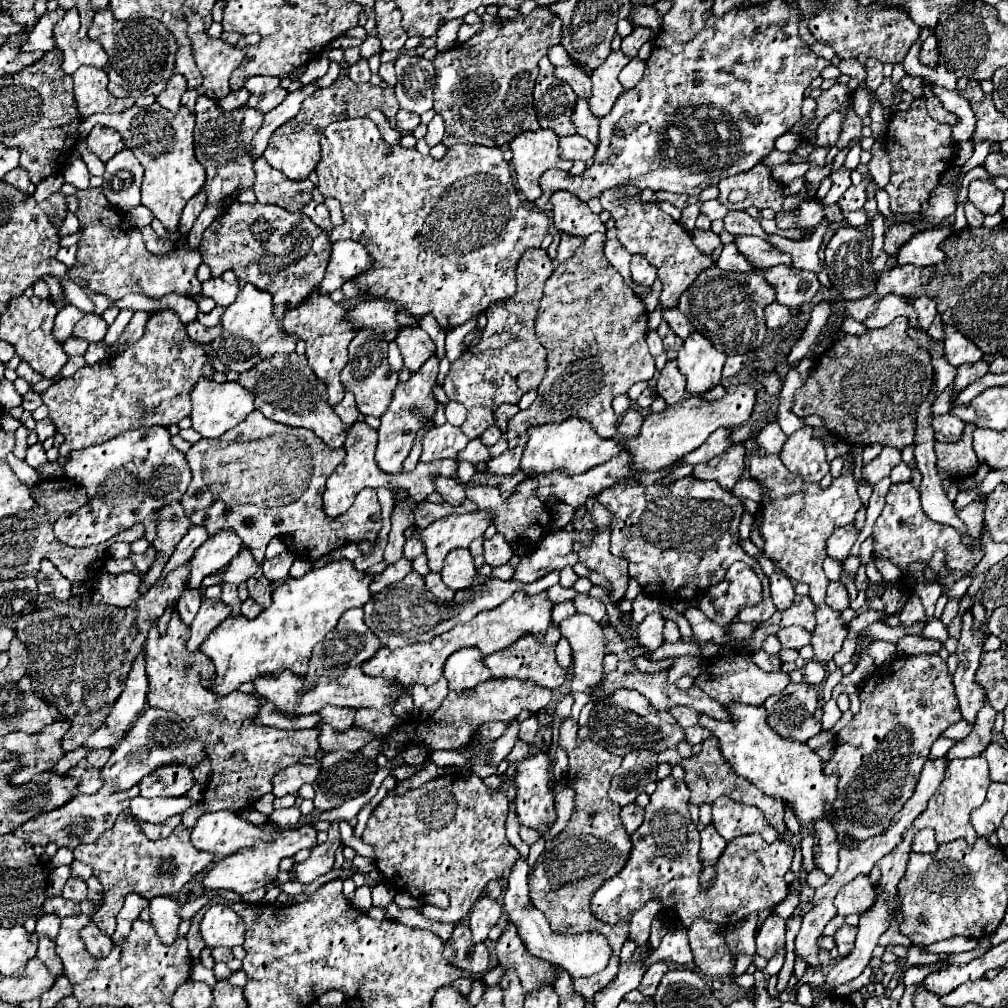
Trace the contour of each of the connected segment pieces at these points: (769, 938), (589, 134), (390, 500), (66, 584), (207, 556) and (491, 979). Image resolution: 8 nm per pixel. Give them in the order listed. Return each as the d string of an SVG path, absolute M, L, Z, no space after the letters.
M771 914L759 926L757 954L769 960L779 948L785 948L785 920L777 914Z
M577 98L575 102L575 110L573 110L573 118L571 122L577 128L579 136L585 136L591 143L597 144L599 141L599 120L591 114L587 100Z
M379 488L377 494L379 494L379 504L381 504L381 508L383 508L383 514L389 514L389 512L393 510L393 506L395 506L395 496L393 496L393 492L391 492L389 488Z
M49 560L41 562L41 570L37 572L35 580L39 584L39 594L49 594L49 596L55 596L57 600L71 598L73 584L65 576L61 576L61 572Z
M221 530L213 538L209 538L201 548L197 548L191 564L189 564L189 578L185 588L201 588L205 576L221 572L229 562L237 556L243 542L231 530Z
M511 924L503 928L503 934L497 940L496 949L498 949L496 953L498 953L499 966L485 974L487 986L495 986L507 968L517 970L525 992L535 990L541 982L545 982L545 978L547 982L553 982L553 978L557 976L557 970L551 962L533 958L533 954L525 950L525 944L521 942L517 928Z

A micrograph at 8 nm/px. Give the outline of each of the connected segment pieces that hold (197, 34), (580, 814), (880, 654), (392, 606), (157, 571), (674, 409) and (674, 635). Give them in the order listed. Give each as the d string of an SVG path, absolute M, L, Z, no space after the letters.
M193 14L187 36L193 44L193 56L197 68L203 74L203 88L213 90L215 96L221 100L229 90L229 76L241 64L245 56L245 48L239 50L219 38L211 38L203 26L203 18Z
M565 718L557 742L569 754L567 778L573 778L569 780L569 786L577 792L575 812L567 822L565 830L555 840L545 842L545 852L539 856L529 876L529 896L533 906L547 916L553 932L579 934L579 932L597 930L609 940L613 948L613 958L609 962L609 968L605 968L601 974L595 974L591 978L577 978L577 982L573 982L577 994L589 1000L615 978L619 966L619 950L623 942L629 938L629 918L625 918L625 922L617 922L609 926L597 920L597 916L589 908L589 900L605 880L609 880L611 876L623 870L625 862L629 860L629 850L633 850L633 844L629 842L631 836L627 834L619 818L621 806L609 802L609 782L613 780L613 774L621 766L621 758L609 754L593 740L579 740L577 730L579 724L573 718Z
M875 642L875 644L871 644L869 654L873 656L874 664L880 667L885 662L891 662L893 658L897 658L897 644L891 644L891 642Z
M411 570L403 580L389 584L387 588L383 588L379 594L375 594L365 606L365 624L369 626L369 630L373 630L373 634L377 634L381 648L399 648L399 646L411 646L411 644L421 644L421 642L429 642L435 636L449 632L455 624L465 624L469 622L475 614L495 608L499 606L503 600L507 600L513 592L517 590L525 590L527 594L539 594L551 586L559 584L559 572L551 572L547 576L543 576L541 580L533 582L533 584L519 584L513 580L485 580L479 578L475 580L471 590L461 590L455 594L453 602L441 602L439 598L435 598L433 592L427 590L423 576L419 576L415 570Z
M171 502L161 510L161 518L157 524L157 538L153 540L153 546L159 552L159 556L155 566L143 576L143 584L141 584L143 594L151 588L151 584L159 580L165 562L169 560L175 546L181 542L181 538L187 534L189 528L191 528L189 518L183 514L183 506L179 502Z
M731 384L725 396L715 402L707 402L699 396L685 398L675 406L665 408L659 414L653 412L645 416L641 434L637 438L627 438L625 450L633 454L633 464L639 470L661 470L683 458L689 450L699 448L709 438L709 434L713 434L713 430L737 428L745 424L753 412L755 400L757 400L757 388L749 384Z
M667 620L667 624L665 624L665 642L673 644L673 642L679 642L679 640L681 640L681 634L679 634L677 622Z

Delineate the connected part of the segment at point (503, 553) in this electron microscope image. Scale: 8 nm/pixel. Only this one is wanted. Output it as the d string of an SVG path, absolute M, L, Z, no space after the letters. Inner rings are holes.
M495 534L491 540L485 540L483 546L485 546L485 562L489 566L503 566L513 556L513 548L499 534Z

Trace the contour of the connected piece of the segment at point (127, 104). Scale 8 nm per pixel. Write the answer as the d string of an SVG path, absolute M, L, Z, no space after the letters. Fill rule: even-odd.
M81 66L73 74L75 82L75 98L79 104L79 114L83 118L97 114L97 112L123 112L135 104L135 100L129 98L115 98L107 90L107 74L105 70L93 68L93 66Z

